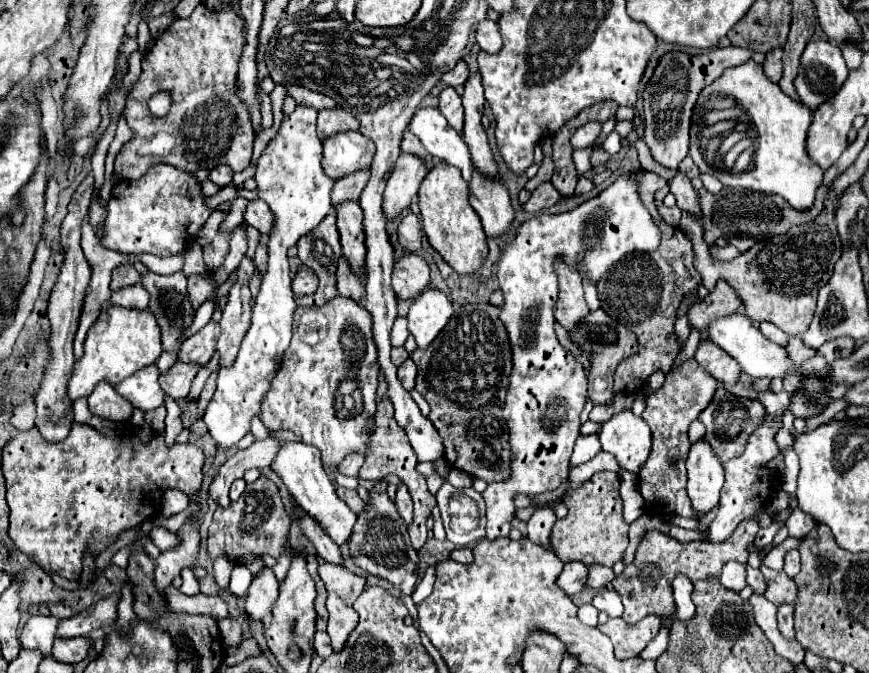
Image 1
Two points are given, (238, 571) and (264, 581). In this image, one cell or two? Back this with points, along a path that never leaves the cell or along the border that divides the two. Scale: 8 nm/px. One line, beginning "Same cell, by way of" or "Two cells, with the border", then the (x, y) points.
Two cells, with the border (242, 599), (246, 596), (247, 590), (249, 589), (251, 582), (253, 581), (254, 575)

